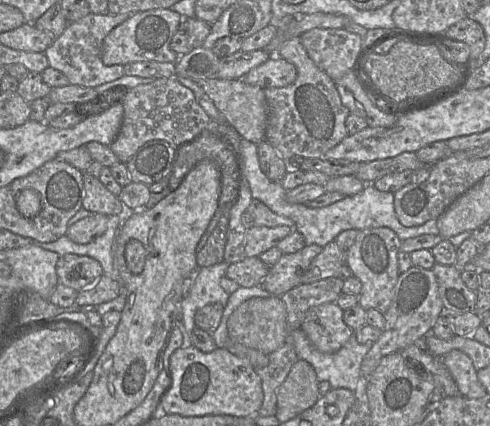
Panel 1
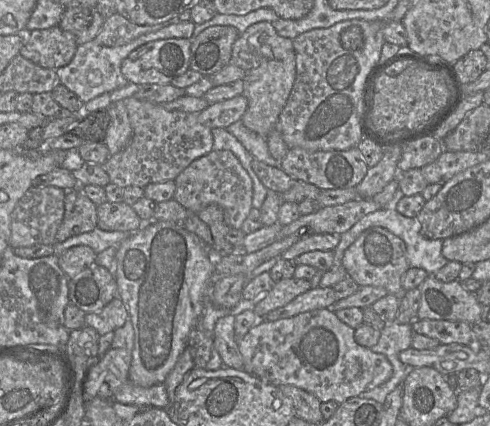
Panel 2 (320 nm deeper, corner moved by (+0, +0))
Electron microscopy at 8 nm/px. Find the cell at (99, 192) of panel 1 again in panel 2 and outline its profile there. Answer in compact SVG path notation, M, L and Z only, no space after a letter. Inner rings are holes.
M124 201L105 202L97 206L97 227L104 231L131 231L139 229L141 219Z

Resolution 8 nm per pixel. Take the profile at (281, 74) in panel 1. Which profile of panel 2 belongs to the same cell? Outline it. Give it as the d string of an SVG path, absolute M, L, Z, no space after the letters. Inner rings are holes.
M244 95L208 105L197 115L198 121L209 127L226 129L231 124L242 119L248 107Z

